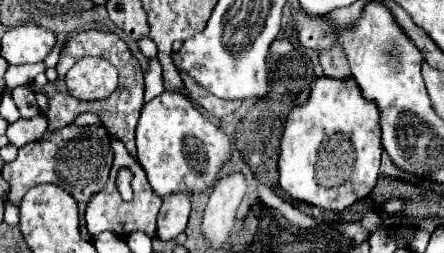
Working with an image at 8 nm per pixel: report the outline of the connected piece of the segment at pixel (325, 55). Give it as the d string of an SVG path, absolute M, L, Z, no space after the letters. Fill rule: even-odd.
M335 46L333 50L321 52L319 62L321 62L327 78L335 78L335 80L349 80L351 78L347 58L343 58L343 50L339 50L339 46Z

